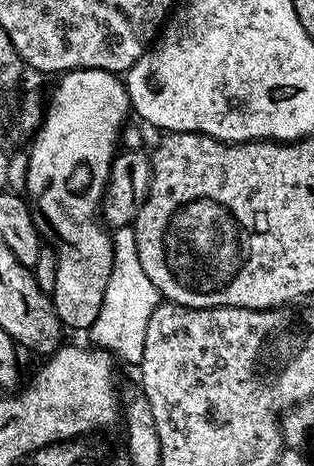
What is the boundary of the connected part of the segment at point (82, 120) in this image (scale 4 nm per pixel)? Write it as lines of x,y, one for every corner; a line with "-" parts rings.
80,69
60,74
58,79
59,84
51,95
51,104
46,104
43,122
34,132
35,140
29,146
25,191
37,208
38,218
51,226
52,233
61,242
67,243
63,247
64,255
58,256
57,281
53,292
55,311
64,328
71,330
72,327
75,331
86,332
93,321
97,321
97,313
101,313
105,289
113,269
115,245
112,232
100,222
101,208
103,195
107,192
111,162
115,160
121,132
128,122
126,119
131,111
131,102
127,96
126,82
114,71

